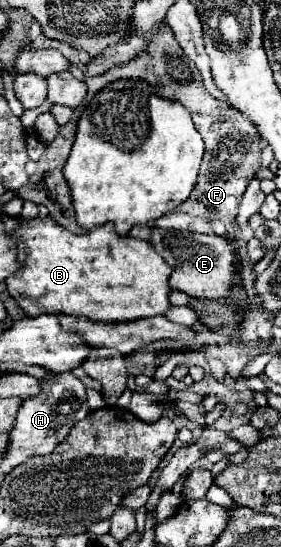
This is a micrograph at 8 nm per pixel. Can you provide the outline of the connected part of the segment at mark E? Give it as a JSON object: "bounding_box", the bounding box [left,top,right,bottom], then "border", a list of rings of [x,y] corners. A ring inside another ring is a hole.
{"bounding_box":[151,229,237,299],"border":[[[153,229],[151,245],[155,251],[173,267],[171,287],[177,291],[185,291],[191,297],[199,299],[225,299],[231,295],[235,287],[237,275],[237,259],[235,247],[219,235],[201,235],[191,231],[167,231],[167,229]]]}

